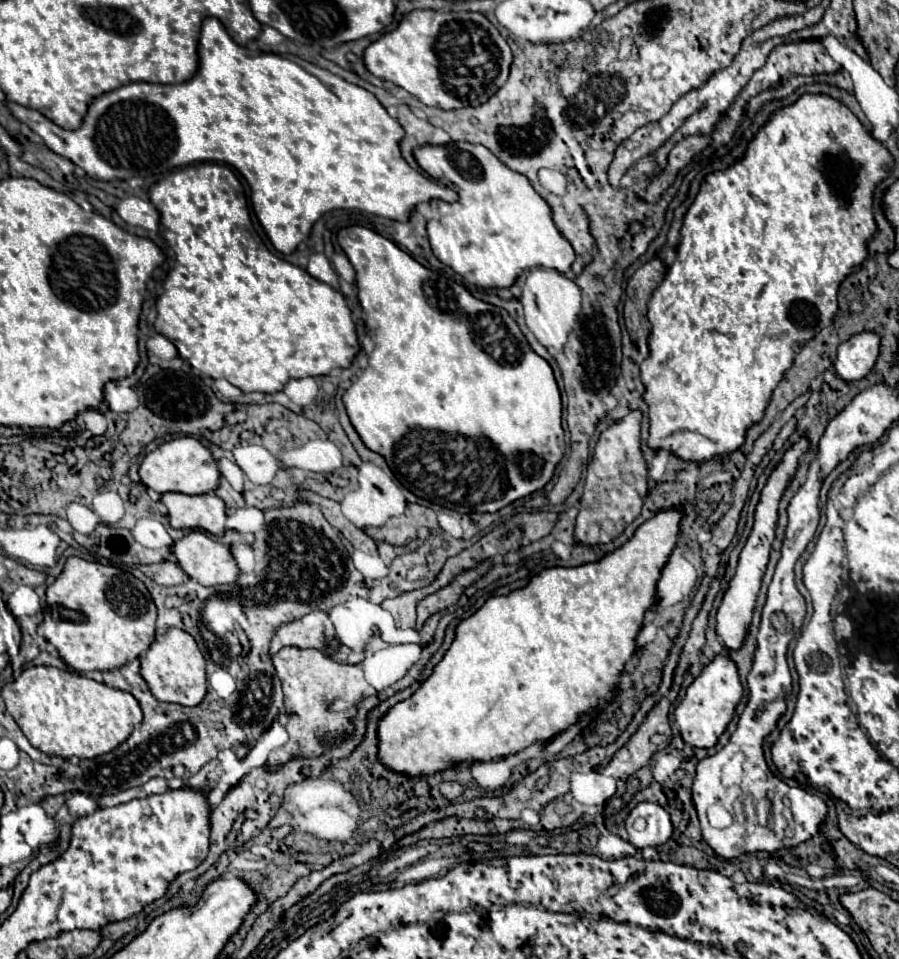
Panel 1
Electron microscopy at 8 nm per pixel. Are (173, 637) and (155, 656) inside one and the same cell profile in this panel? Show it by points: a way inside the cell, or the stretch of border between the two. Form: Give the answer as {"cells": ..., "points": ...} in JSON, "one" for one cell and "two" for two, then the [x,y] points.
{"cells":"one","points":[[165,646]]}

